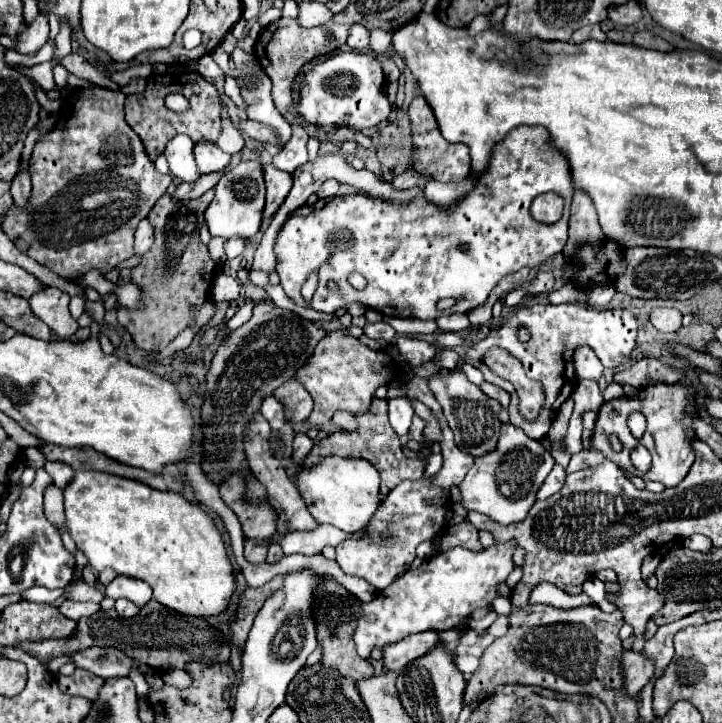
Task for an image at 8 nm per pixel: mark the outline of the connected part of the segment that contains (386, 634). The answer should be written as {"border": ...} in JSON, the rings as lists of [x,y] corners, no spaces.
{"border":[[[516,540],[494,542],[494,546],[480,552],[456,546],[446,552],[436,552],[418,568],[408,570],[384,592],[378,592],[372,602],[362,604],[362,616],[354,632],[358,654],[370,658],[372,648],[382,648],[412,632],[450,630],[456,624],[468,622],[466,618],[470,618],[474,610],[492,606],[492,600],[498,596],[498,586],[506,582],[508,574],[514,570],[514,550]]]}

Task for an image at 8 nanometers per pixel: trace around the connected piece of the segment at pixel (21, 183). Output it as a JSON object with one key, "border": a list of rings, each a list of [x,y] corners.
{"border":[[[20,164],[14,180],[12,180],[12,186],[10,186],[10,192],[12,192],[12,198],[14,198],[14,204],[16,206],[26,206],[28,202],[28,196],[30,196],[30,190],[32,190],[32,184],[30,184],[30,174],[28,174],[28,168],[24,164]]]}

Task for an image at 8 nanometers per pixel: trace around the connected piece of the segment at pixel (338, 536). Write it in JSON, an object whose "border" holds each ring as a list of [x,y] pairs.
{"border":[[[320,524],[316,530],[312,532],[286,532],[286,534],[274,534],[270,538],[268,544],[280,544],[284,554],[306,554],[306,556],[314,556],[318,552],[322,552],[322,548],[326,544],[336,546],[340,544],[344,538],[350,537],[351,534],[346,534],[334,526],[328,524]]]}

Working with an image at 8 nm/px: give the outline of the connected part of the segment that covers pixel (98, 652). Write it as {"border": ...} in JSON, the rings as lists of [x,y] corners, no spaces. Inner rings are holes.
{"border":[[[86,648],[74,654],[72,662],[104,680],[110,676],[128,676],[130,668],[134,666],[134,662],[118,648]]]}

